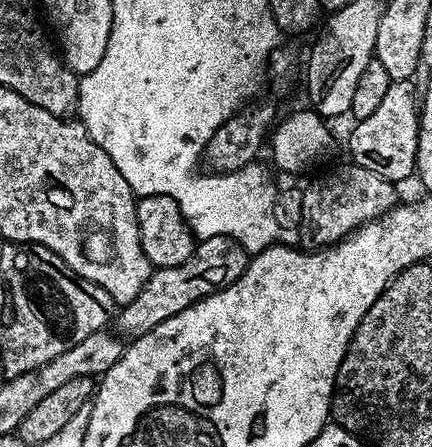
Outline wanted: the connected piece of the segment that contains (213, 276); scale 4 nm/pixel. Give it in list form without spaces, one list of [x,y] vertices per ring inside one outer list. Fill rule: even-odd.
[[[214,237],[197,241],[196,251],[190,260],[182,260],[182,264],[174,268],[153,269],[146,284],[142,284],[142,292],[138,292],[130,304],[119,307],[114,318],[115,333],[128,340],[141,338],[146,332],[158,328],[162,320],[178,316],[182,308],[190,308],[190,304],[234,284],[234,280],[238,280],[248,266],[249,257],[248,251],[243,250],[233,238]]]

